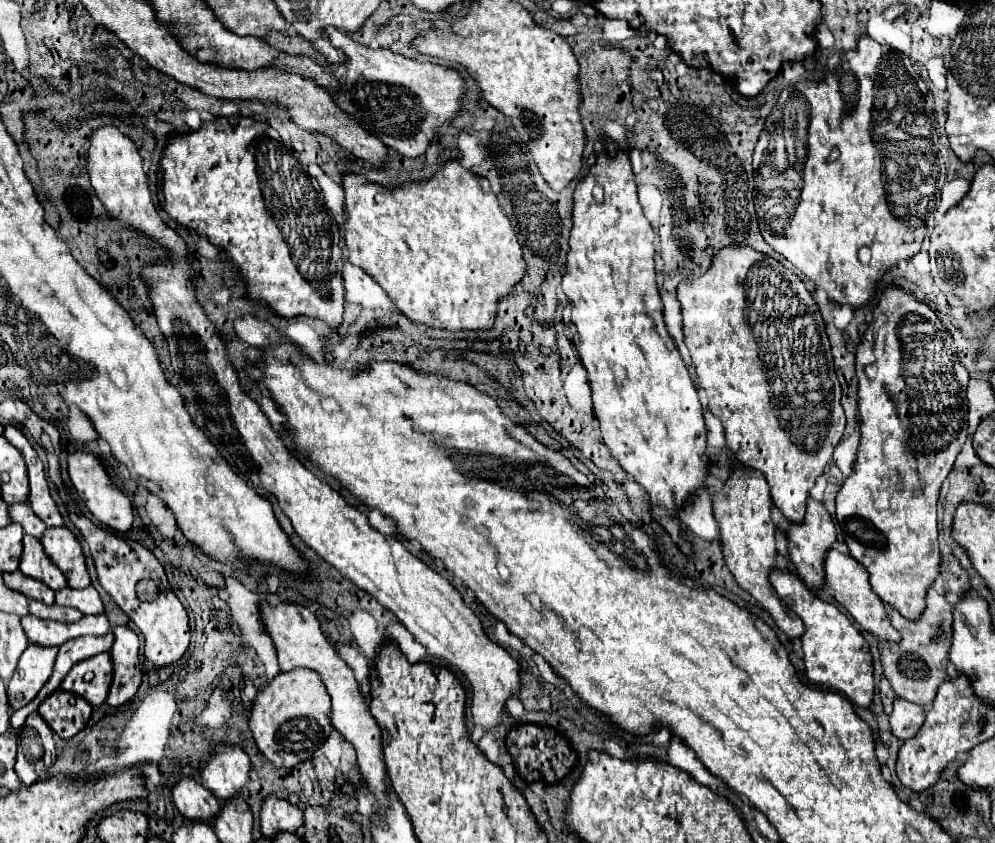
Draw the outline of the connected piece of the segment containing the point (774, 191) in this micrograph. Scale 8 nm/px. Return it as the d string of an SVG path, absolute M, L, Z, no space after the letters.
M863 35L859 39L859 47L855 51L847 51L843 55L843 67L837 73L837 77L843 75L843 83L839 83L833 75L827 75L821 83L797 83L793 87L787 87L781 91L777 105L773 107L769 119L765 121L765 129L759 137L759 143L753 153L753 169L755 169L755 209L759 219L759 229L763 239L777 251L781 257L785 257L793 267L797 267L807 279L811 279L817 287L825 289L829 295L829 301L851 305L853 309L869 303L875 295L877 283L883 279L883 275L895 267L901 259L909 261L913 255L921 251L923 239L927 237L927 219L931 213L937 211L937 203L941 199L941 187L947 181L947 163L951 161L953 151L947 145L947 139L943 137L943 125L947 119L947 95L945 91L935 89L935 85L923 77L919 67L903 57L899 51L887 49L879 43L875 43L871 37Z

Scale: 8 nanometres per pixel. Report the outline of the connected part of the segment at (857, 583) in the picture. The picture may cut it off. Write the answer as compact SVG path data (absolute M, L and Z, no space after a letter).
M831 549L825 559L825 583L827 583L827 587L831 587L835 591L835 599L851 613L851 617L855 619L855 623L861 625L861 629L877 635L883 641L891 641L891 643L901 641L901 633L891 625L883 601L871 589L869 573L853 557Z

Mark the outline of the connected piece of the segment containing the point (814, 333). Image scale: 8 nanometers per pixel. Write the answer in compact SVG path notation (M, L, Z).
M725 247L713 257L713 263L711 263L711 267L709 267L709 271L705 275L679 285L677 299L681 303L685 345L687 345L689 353L691 353L691 359L693 359L693 363L697 367L699 387L707 393L709 411L715 417L719 417L721 423L723 423L725 439L727 439L727 447L729 447L731 455L741 465L747 465L747 467L751 467L755 471L761 471L765 475L765 479L769 483L769 489L771 489L771 499L779 507L779 511L785 515L787 521L803 523L809 491L815 485L817 477L825 471L827 463L831 461L833 449L841 441L843 429L845 429L845 415L843 415L843 407L839 403L841 401L841 387L839 387L839 381L837 381L835 369L833 369L833 355L831 355L829 339L827 339L827 333L825 333L825 323L823 323L823 317L821 317L811 293L807 291L803 281L793 271L783 267L779 261L775 261L775 259L755 251L751 247Z

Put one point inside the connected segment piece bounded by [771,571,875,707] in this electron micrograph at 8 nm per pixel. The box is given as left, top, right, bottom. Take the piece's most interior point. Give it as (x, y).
(836, 654)

